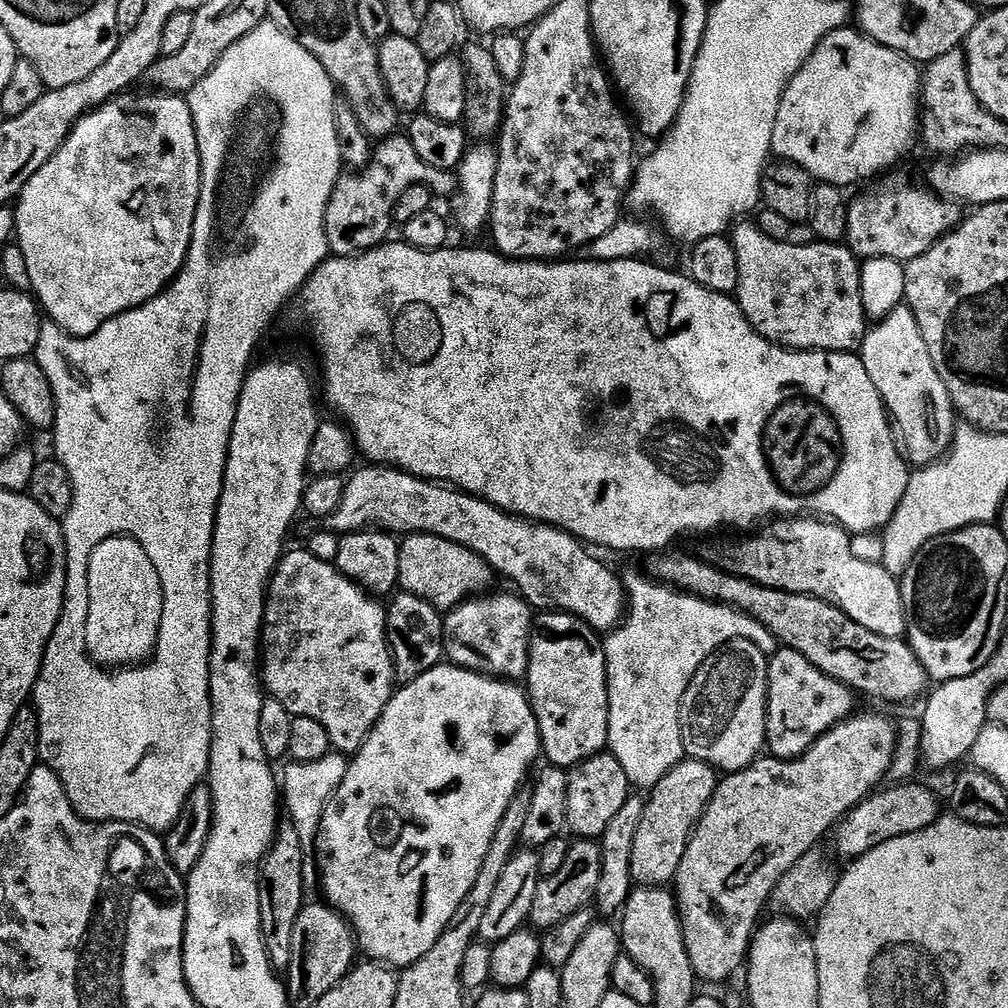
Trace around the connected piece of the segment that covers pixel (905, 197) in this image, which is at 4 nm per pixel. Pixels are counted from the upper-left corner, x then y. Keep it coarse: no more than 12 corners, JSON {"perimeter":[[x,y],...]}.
{"perimeter":[[888,180],[848,205],[846,247],[907,262],[959,225],[951,200]]}

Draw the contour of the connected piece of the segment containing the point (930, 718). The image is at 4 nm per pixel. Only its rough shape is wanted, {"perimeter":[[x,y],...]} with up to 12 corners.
{"perimeter":[[984,667],[937,685],[920,714],[921,763],[965,759],[1003,686]]}

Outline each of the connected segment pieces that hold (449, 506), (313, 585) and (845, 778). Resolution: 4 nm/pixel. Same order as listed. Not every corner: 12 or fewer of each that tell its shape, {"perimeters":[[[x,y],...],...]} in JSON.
{"perimeters":[[[357,467],[335,534],[477,552],[533,609],[600,634],[621,579],[575,536],[400,468]],[[285,551],[262,684],[337,752],[392,701],[388,614],[335,563]],[[835,724],[719,781],[676,871],[695,979],[741,971],[779,880],[881,787]]]}

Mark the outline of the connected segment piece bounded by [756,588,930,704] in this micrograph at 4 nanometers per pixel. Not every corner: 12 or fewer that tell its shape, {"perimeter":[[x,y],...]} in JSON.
{"perimeter":[[760,592],[757,621],[861,697],[904,704],[929,676],[903,639],[825,600]]}

